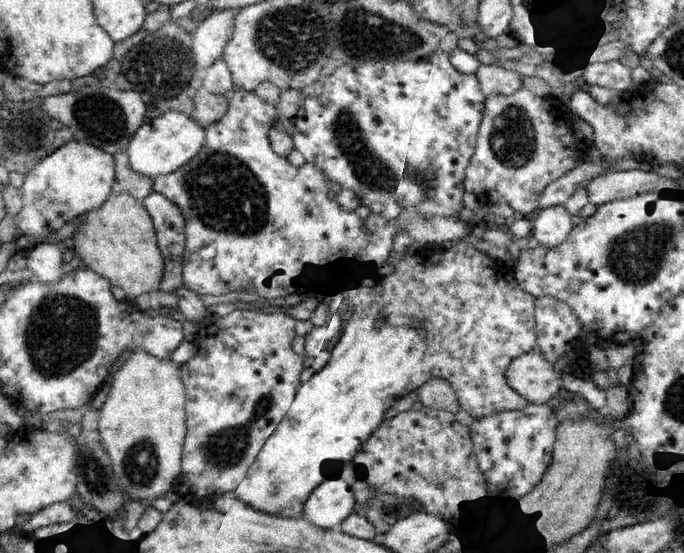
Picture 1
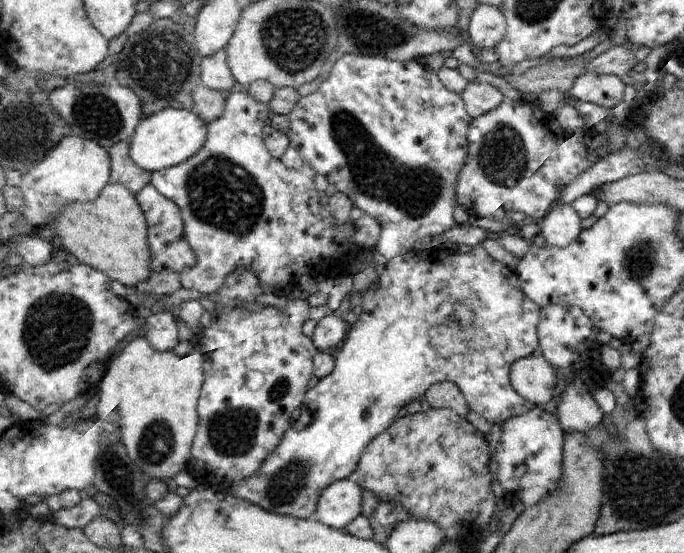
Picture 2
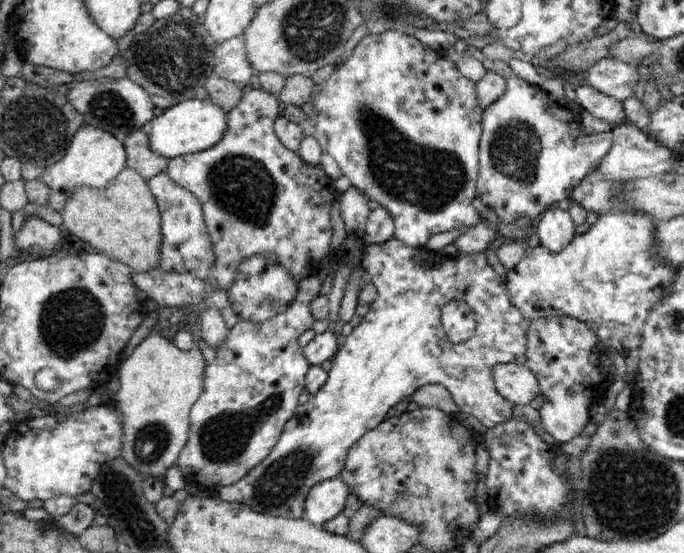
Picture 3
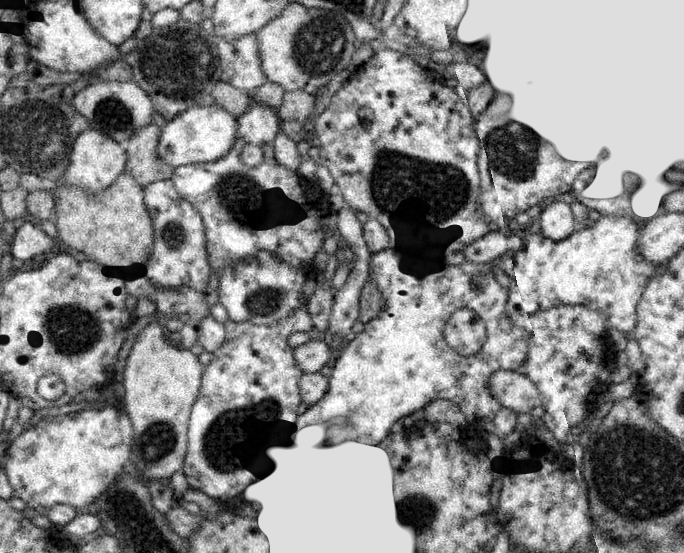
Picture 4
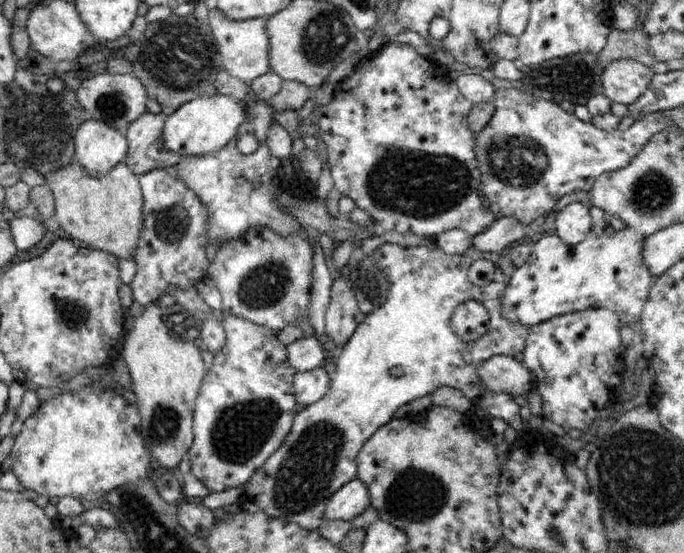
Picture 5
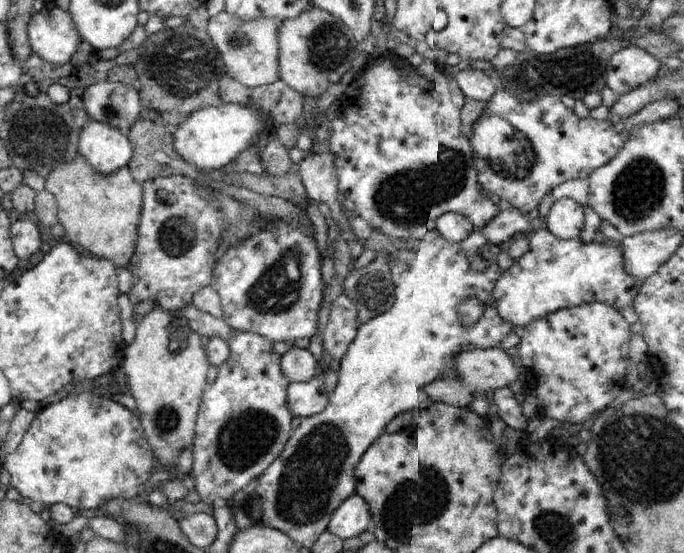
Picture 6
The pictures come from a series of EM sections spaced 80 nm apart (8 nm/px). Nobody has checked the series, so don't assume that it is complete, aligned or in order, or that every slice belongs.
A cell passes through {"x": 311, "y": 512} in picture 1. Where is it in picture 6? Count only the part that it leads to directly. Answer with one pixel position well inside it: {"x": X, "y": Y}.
{"x": 353, "y": 518}

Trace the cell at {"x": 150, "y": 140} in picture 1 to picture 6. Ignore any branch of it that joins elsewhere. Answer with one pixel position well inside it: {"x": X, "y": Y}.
{"x": 211, "y": 139}

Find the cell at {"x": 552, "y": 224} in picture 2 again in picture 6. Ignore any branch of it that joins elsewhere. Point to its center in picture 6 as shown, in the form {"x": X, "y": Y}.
{"x": 566, "y": 218}

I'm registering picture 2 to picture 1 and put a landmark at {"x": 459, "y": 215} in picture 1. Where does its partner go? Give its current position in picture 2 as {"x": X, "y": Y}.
{"x": 446, "y": 230}

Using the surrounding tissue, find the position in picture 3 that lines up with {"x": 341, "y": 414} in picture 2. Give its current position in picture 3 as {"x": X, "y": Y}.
{"x": 330, "y": 419}

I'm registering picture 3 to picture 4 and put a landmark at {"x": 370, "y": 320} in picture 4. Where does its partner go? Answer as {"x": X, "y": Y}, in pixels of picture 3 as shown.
{"x": 372, "y": 312}

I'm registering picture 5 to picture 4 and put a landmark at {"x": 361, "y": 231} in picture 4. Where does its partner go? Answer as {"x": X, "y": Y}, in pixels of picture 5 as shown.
{"x": 354, "y": 220}

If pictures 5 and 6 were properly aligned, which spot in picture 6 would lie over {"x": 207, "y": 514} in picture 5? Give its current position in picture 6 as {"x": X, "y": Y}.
{"x": 202, "y": 521}

